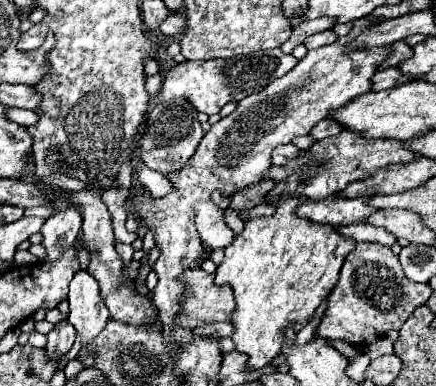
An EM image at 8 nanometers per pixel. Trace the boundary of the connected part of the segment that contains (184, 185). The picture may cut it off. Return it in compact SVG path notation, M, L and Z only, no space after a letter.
M368 19L354 21L354 27L348 35L336 39L332 45L308 51L306 57L298 61L298 65L290 69L284 77L270 83L264 91L244 97L234 113L222 117L216 125L210 127L210 131L198 143L194 157L190 157L190 161L180 171L168 175L174 193L154 199L146 187L132 185L134 191L134 195L130 195L132 209L148 225L148 229L154 231L156 247L160 249L160 257L154 263L158 285L152 293L152 301L154 307L158 309L160 321L164 323L166 337L170 337L170 327L176 323L178 307L182 299L188 295L186 285L178 283L176 277L186 269L198 269L200 261L204 261L198 231L194 227L194 203L208 201L210 193L216 189L226 195L234 195L240 189L258 183L264 171L272 165L270 153L274 147L286 145L298 135L308 135L308 131L318 121L326 119L330 111L370 91L372 89L370 79L376 67L390 53L390 47L346 51L346 45L374 23L378 21Z

